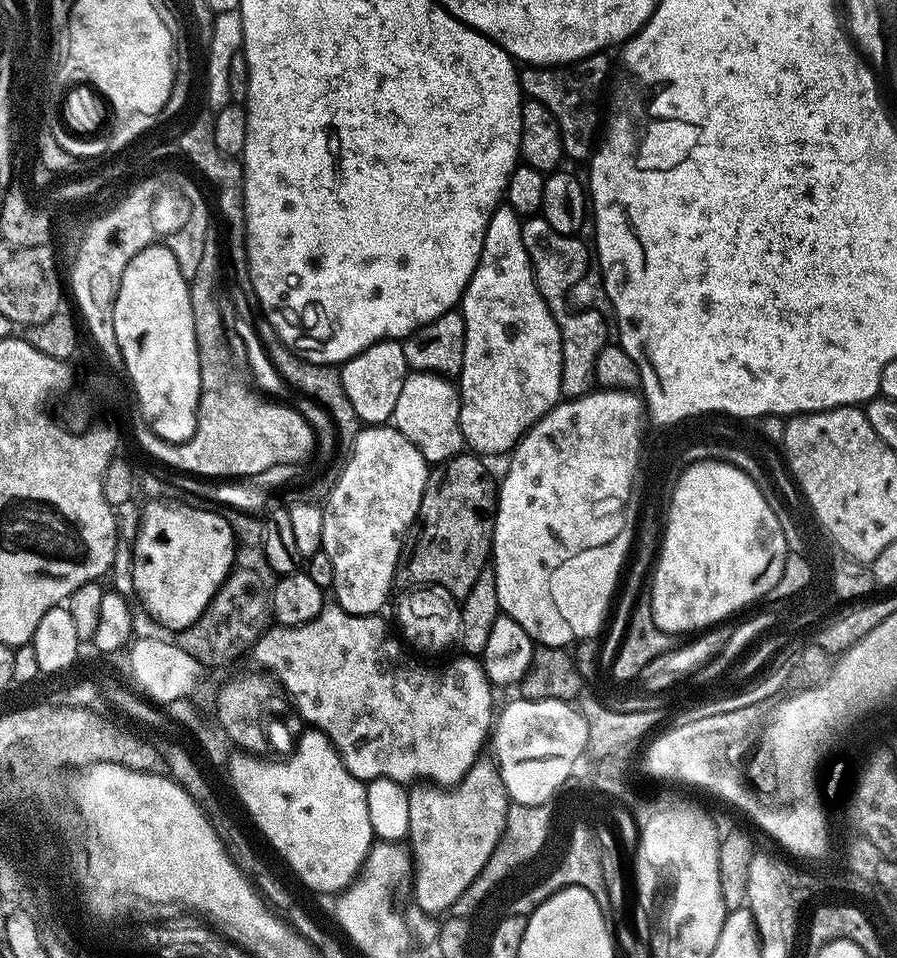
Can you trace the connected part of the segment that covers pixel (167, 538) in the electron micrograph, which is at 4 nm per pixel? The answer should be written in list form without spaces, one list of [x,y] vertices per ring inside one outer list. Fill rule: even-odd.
[[[149,499],[143,505],[140,513],[139,532],[134,537],[134,543],[131,545],[132,550],[132,592],[134,596],[140,599],[140,604],[145,613],[151,616],[157,625],[160,624],[164,628],[172,628],[171,630],[181,630],[191,626],[204,611],[207,610],[208,604],[215,598],[216,592],[220,585],[228,579],[228,573],[232,571],[236,562],[236,549],[238,547],[237,539],[233,535],[230,526],[223,514],[219,511],[213,510],[207,512],[206,510],[194,509],[191,506],[186,506],[180,503],[179,499]]]

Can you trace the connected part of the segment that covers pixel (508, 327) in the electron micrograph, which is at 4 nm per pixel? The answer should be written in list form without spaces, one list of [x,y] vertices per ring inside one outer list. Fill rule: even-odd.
[[[496,208],[490,218],[490,226],[486,226],[482,254],[464,291],[462,311],[466,322],[466,338],[458,391],[464,442],[473,453],[484,458],[496,456],[499,452],[508,454],[520,443],[525,432],[562,400],[560,327],[536,285],[530,254],[526,254],[526,246],[522,246],[522,217],[513,208]]]

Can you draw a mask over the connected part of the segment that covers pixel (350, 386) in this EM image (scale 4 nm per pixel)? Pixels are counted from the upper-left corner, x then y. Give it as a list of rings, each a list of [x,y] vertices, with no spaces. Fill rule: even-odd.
[[[396,338],[371,344],[369,348],[341,364],[342,390],[346,390],[346,398],[350,398],[354,414],[358,414],[361,422],[368,426],[384,426],[391,421],[398,393],[402,390],[402,382],[406,382],[409,371],[404,345]]]

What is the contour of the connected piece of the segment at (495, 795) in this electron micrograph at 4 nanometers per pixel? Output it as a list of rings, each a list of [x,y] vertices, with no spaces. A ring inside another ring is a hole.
[[[478,758],[474,761],[468,773],[451,786],[441,786],[436,782],[416,782],[408,788],[410,826],[406,840],[414,861],[414,880],[416,876],[416,885],[412,892],[416,895],[413,896],[414,902],[428,913],[447,913],[455,901],[467,891],[494,854],[507,824],[510,801],[506,786],[502,782],[500,767],[496,765],[495,759],[484,759]]]

